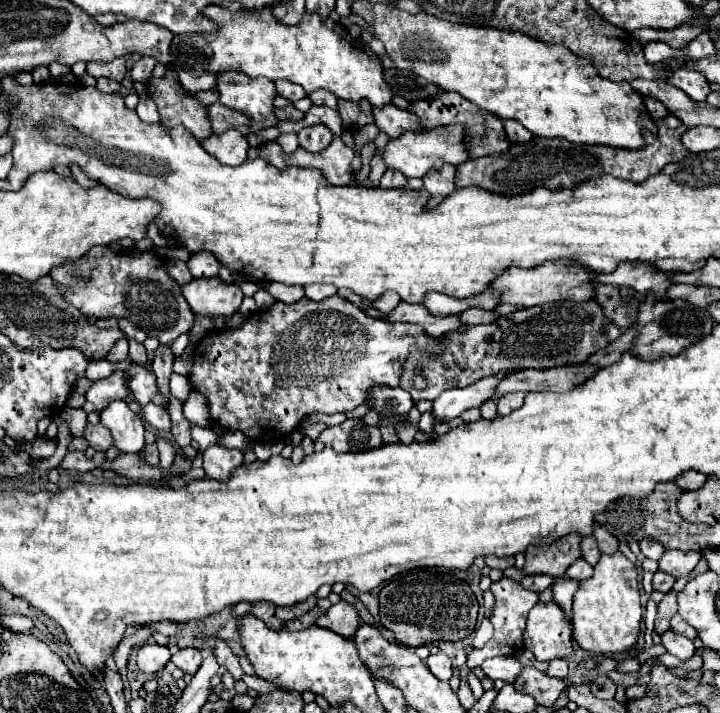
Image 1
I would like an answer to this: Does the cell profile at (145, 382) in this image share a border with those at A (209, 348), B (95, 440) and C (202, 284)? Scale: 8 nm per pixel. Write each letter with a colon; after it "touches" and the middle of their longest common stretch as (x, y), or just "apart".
A: apart
B: apart
C: apart

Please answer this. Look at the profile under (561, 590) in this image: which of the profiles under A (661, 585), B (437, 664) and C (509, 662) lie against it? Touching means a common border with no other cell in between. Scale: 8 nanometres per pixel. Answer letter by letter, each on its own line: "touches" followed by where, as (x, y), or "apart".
A: apart
B: apart
C: apart

